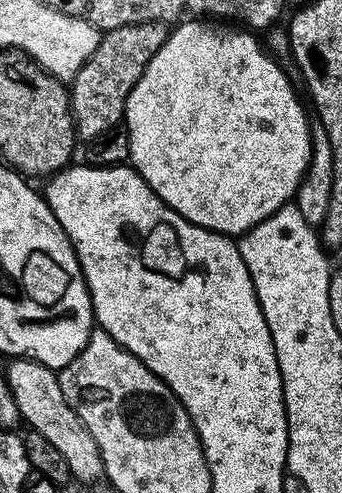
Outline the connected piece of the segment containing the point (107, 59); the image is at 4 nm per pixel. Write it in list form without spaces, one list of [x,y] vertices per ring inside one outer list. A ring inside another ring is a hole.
[[[161,22],[136,23],[107,30],[98,39],[96,52],[92,52],[90,59],[83,64],[80,72],[76,72],[73,82],[69,83],[70,92],[70,110],[74,114],[74,129],[77,137],[83,140],[89,140],[100,136],[100,132],[111,130],[114,126],[123,121],[126,113],[126,98],[132,92],[132,88],[140,80],[144,68],[160,52],[160,48],[166,43],[168,30]]]

